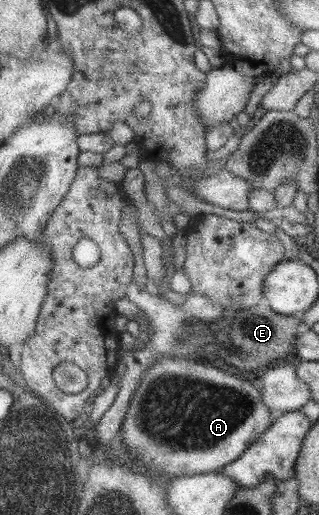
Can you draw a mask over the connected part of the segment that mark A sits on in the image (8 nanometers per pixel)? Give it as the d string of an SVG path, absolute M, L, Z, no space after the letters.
M161 356L159 361L152 361L152 366L143 374L143 377L141 377L141 380L137 382L137 385L135 386L135 392L133 392L133 396L129 398L129 406L127 406L127 412L125 412L125 416L123 416L123 424L121 424L121 432L119 434L117 442L123 442L125 446L127 446L128 455L122 455L122 456L129 456L125 458L131 458L132 455L135 455L136 460L140 460L143 462L146 466L148 466L151 470L153 467L155 467L156 472L158 471L159 474L170 474L171 476L180 477L183 475L195 475L195 474L201 474L201 473L207 473L211 471L219 471L225 464L229 464L229 462L233 462L235 458L239 458L239 455L247 446L251 445L261 434L263 434L265 428L269 428L269 424L271 424L271 411L269 411L269 407L261 401L261 393L259 393L259 389L257 389L256 382L247 382L247 380L241 380L241 378L235 378L233 374L227 374L227 372L223 372L223 370L219 370L219 368L213 368L213 366L201 366L201 364L197 364L197 362L193 362L193 359L186 360L183 358L169 358L169 356Z

